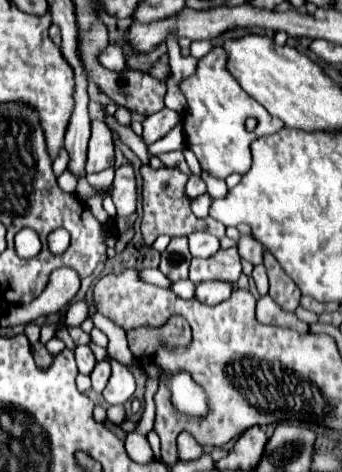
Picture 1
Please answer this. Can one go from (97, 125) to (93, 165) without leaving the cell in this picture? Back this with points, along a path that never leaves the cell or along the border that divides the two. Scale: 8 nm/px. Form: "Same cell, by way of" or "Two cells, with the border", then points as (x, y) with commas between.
Same cell, by way of (94, 145)

